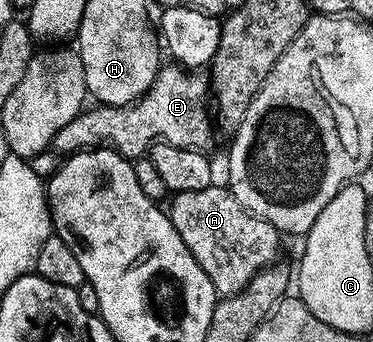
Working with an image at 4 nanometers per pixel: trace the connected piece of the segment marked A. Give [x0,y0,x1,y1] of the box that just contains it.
[166,186,282,297]

